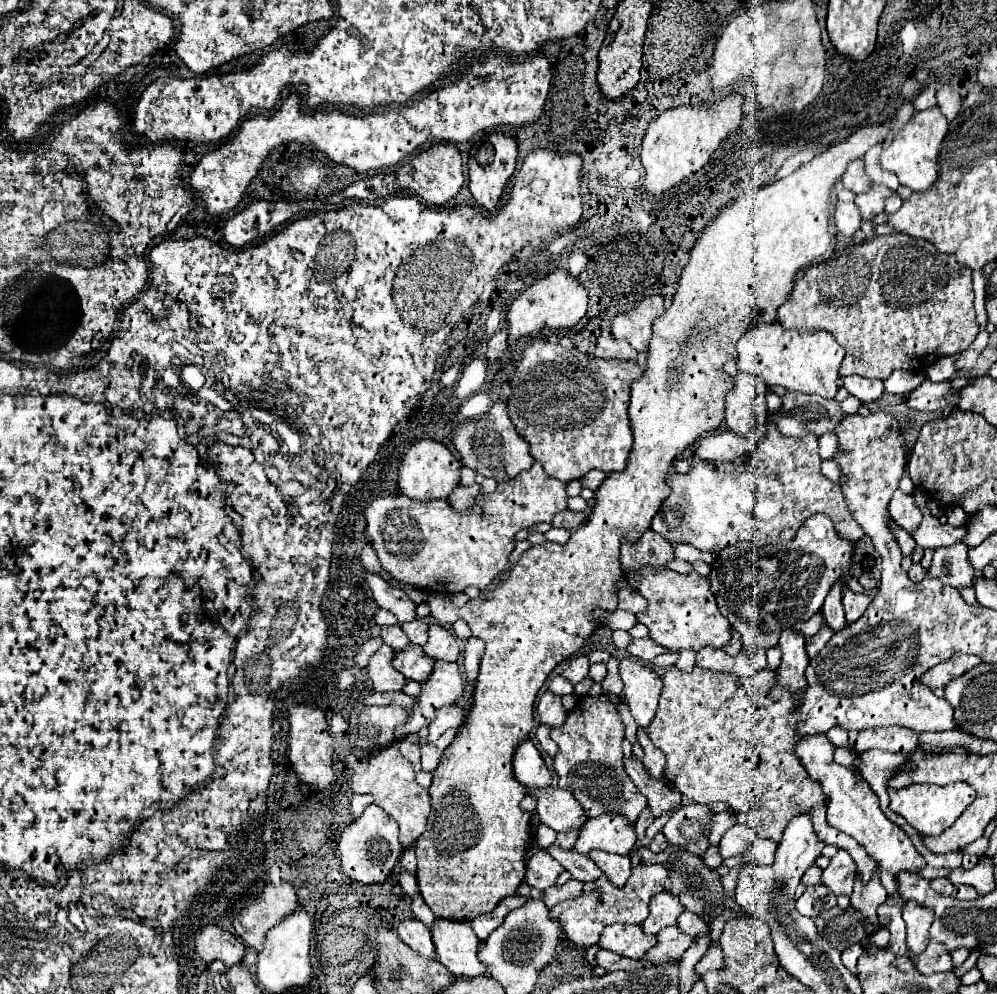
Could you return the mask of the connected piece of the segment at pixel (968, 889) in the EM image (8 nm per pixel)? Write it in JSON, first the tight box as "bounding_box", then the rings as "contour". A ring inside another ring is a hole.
{"bounding_box":[953,885,981,899],"contour":[[[955,885],[953,897],[955,897],[955,899],[979,899],[981,895],[979,895],[977,889],[971,887],[971,885]]]}

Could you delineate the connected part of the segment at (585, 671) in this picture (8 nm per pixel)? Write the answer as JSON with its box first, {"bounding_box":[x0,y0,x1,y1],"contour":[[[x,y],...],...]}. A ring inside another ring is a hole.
{"bounding_box":[563,655,589,683],"contour":[[[577,655],[569,659],[569,665],[563,671],[563,677],[567,677],[571,683],[579,683],[589,675],[589,657],[587,655]]]}

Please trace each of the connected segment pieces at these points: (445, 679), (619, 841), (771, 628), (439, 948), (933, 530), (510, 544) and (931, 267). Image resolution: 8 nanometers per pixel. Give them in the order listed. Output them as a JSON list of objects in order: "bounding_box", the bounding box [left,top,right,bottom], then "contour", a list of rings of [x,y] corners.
[{"bounding_box":[395,661,463,739],"contour":[[[435,661],[431,677],[421,683],[421,693],[415,697],[415,705],[403,725],[395,729],[395,737],[403,739],[409,733],[415,733],[431,723],[437,709],[451,705],[463,697],[463,679],[459,675],[457,663]]]},{"bounding_box":[575,813,637,855],"contour":[[[603,813],[595,819],[587,819],[581,837],[575,843],[575,851],[587,855],[591,849],[607,849],[607,853],[629,855],[635,843],[637,831],[627,817]]]},{"bounding_box":[709,515,855,649],"contour":[[[815,515],[815,517],[809,517],[805,525],[801,525],[799,533],[789,543],[765,545],[765,547],[753,547],[753,549],[741,543],[741,547],[731,545],[721,549],[715,561],[711,563],[709,585],[721,613],[729,619],[731,627],[743,635],[743,643],[749,647],[757,643],[769,649],[777,645],[779,633],[783,629],[791,629],[791,625],[795,625],[797,621],[809,619],[823,607],[827,589],[831,589],[831,585],[847,573],[853,551],[855,551],[853,543],[837,537],[831,519],[827,519],[825,515]]]},{"bounding_box":[431,919,487,977],"contour":[[[437,919],[431,927],[437,959],[449,969],[451,975],[481,977],[487,967],[479,961],[479,939],[467,921]]]},{"bounding_box":[909,491,967,549],"contour":[[[915,491],[915,503],[921,507],[923,513],[923,521],[917,529],[909,531],[909,535],[915,539],[915,543],[921,549],[937,549],[937,547],[951,547],[955,543],[961,543],[967,529],[965,527],[951,527],[951,525],[943,525],[939,519],[935,519],[933,515],[927,513],[925,505],[927,505],[929,497],[923,491]]]},{"bounding_box":[391,461,567,595],"contour":[[[533,461],[529,471],[519,473],[515,479],[507,479],[497,485],[493,493],[479,491],[469,511],[457,513],[449,499],[413,501],[407,495],[397,495],[395,505],[411,513],[411,521],[419,525],[419,553],[399,561],[393,559],[395,571],[391,577],[401,583],[421,587],[425,591],[439,591],[453,595],[473,585],[485,589],[495,575],[505,569],[509,555],[515,549],[515,533],[537,523],[551,523],[551,519],[567,509],[567,485],[543,471],[539,461]]]},{"bounding_box":[777,233,979,379],"contour":[[[895,233],[895,235],[883,235],[883,237],[875,237],[871,241],[863,241],[863,243],[853,243],[847,249],[835,253],[833,257],[813,265],[811,269],[807,269],[801,277],[797,277],[793,291],[789,295],[789,299],[779,307],[777,313],[777,321],[785,327],[785,329],[803,329],[803,327],[813,327],[813,329],[827,329],[847,351],[845,359],[843,359],[843,367],[845,367],[845,375],[859,375],[859,377],[867,377],[867,379],[887,379],[893,371],[897,369],[911,369],[911,371],[925,371],[927,361],[937,361],[941,357],[947,355],[957,355],[961,351],[965,351],[977,337],[979,333],[979,323],[975,319],[975,307],[973,307],[973,287],[971,287],[971,269],[963,269],[963,265],[959,265],[955,261],[955,257],[951,255],[943,255],[939,253],[929,241],[923,239],[913,239],[907,237],[905,233]]]}]

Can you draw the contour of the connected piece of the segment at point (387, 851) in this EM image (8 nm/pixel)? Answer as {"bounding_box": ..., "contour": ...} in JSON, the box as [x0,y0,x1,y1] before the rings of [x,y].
{"bounding_box":[339,805,403,885],"contour":[[[371,805],[367,807],[361,817],[357,817],[351,825],[347,825],[340,836],[339,853],[343,872],[353,881],[371,885],[371,883],[383,883],[391,875],[393,867],[399,861],[399,855],[403,847],[399,845],[399,831],[395,821],[383,813],[383,809]]]}

